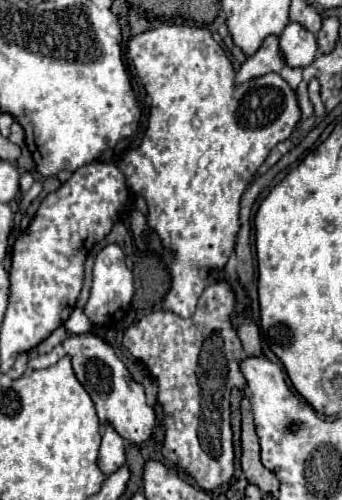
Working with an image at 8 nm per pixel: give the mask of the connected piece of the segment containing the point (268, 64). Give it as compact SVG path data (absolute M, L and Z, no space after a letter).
M269 36L263 40L263 46L253 56L249 56L247 62L241 66L235 82L241 84L269 72L281 72L283 66L285 66L285 58L279 50L279 36Z

